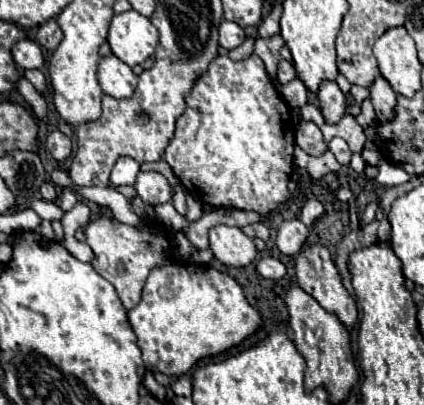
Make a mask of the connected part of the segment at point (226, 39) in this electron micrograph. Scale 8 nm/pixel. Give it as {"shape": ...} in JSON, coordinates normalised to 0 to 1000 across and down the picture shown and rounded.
{"shape":[[[526,47],[521,62],[517,62],[517,111],[531,116],[531,121],[554,121],[568,111],[568,101],[578,96],[578,77],[550,57],[550,52],[535,52]]]}

